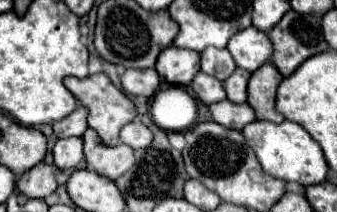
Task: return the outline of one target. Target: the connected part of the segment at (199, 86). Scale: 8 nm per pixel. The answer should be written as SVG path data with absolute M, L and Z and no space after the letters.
M202 71L194 77L194 81L190 83L190 87L192 87L194 93L198 95L198 99L200 99L202 103L206 103L206 105L226 99L222 81L218 81L218 79L212 77L212 75L206 75L206 73L202 73Z

